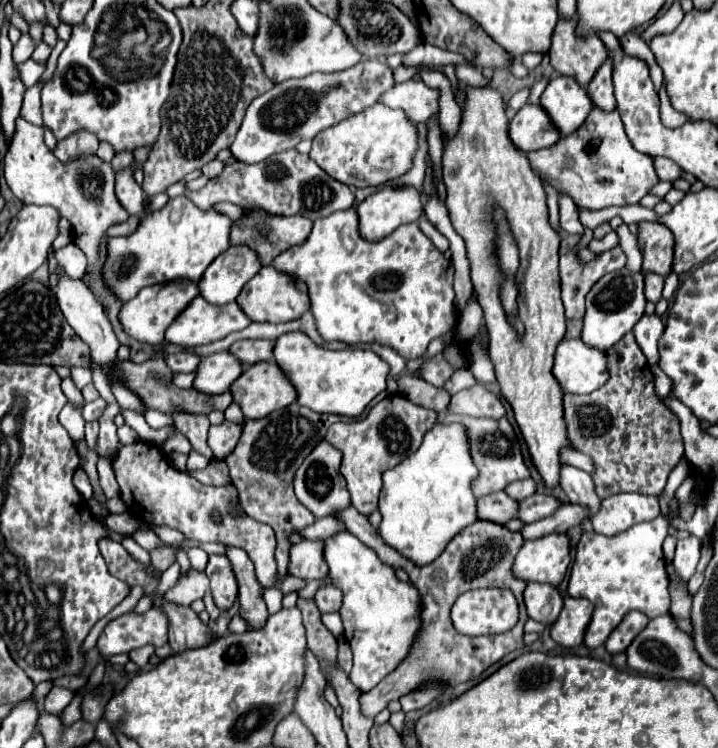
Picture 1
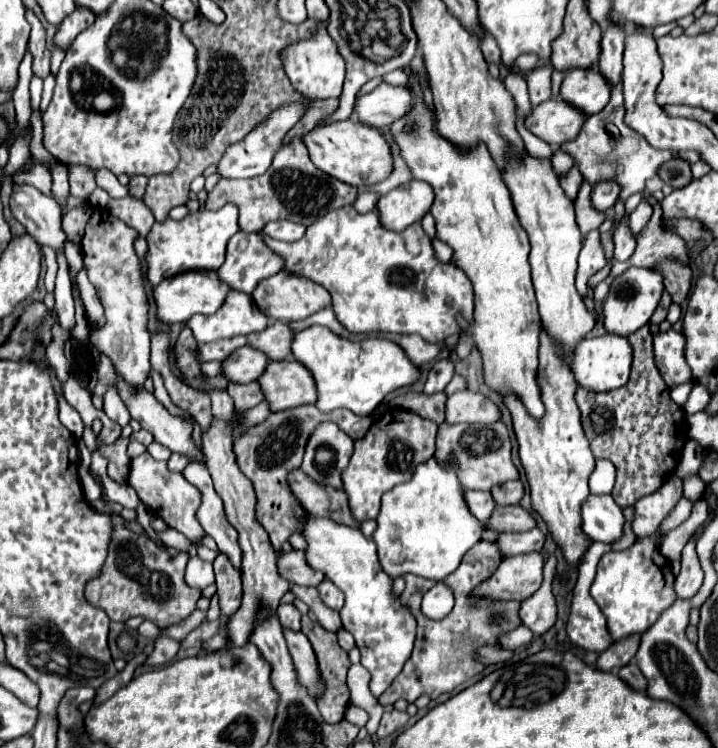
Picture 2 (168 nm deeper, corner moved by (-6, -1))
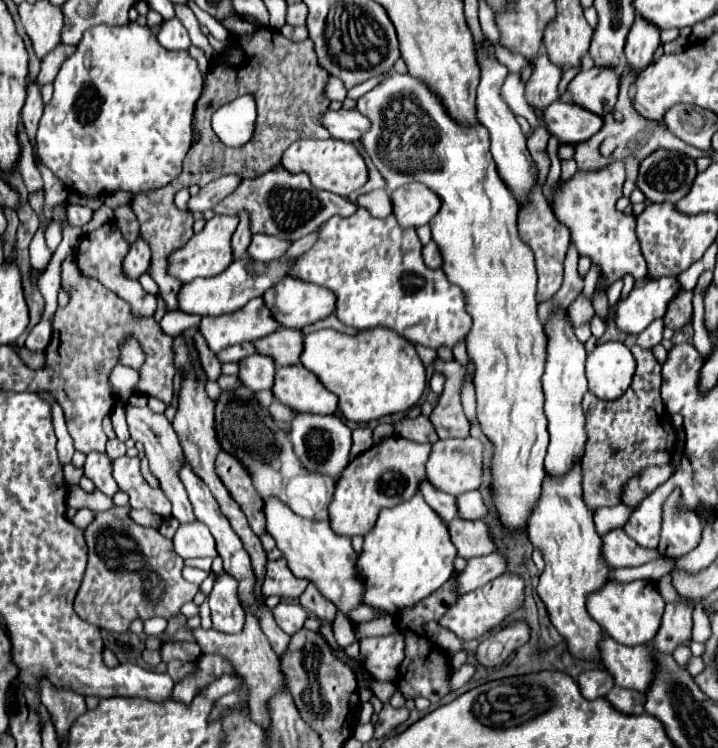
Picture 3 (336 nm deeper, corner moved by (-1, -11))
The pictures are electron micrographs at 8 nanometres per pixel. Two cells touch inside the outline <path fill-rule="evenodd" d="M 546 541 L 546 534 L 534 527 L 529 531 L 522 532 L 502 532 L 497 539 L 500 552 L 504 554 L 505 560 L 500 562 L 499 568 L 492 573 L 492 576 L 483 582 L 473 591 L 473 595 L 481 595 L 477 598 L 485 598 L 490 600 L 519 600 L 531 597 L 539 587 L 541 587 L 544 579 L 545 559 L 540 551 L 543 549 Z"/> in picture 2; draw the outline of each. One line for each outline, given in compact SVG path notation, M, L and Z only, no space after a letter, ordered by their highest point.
M539 527L522 532L502 532L497 539L500 552L506 558L522 553L540 552L545 541L546 534Z
M538 551L507 557L495 573L473 591L473 595L494 601L522 602L541 587L544 565L545 559Z

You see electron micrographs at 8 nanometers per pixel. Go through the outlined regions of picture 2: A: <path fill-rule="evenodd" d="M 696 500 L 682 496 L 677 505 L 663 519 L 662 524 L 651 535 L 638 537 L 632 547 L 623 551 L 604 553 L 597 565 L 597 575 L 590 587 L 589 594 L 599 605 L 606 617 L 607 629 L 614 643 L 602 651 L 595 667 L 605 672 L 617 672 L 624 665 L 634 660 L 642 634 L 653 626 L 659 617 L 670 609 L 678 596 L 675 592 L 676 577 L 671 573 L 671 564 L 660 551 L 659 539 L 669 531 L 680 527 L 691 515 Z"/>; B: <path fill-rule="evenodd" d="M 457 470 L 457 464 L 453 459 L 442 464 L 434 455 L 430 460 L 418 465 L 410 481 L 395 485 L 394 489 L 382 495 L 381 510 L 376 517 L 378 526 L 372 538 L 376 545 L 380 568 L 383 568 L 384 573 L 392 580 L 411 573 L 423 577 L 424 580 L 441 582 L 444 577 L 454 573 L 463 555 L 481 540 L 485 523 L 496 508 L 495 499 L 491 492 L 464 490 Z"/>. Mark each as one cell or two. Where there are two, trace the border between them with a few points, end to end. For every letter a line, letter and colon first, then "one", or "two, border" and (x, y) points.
A: two, border (641, 634), (632, 633), (614, 642)
B: two, border (464, 490), (463, 500), (467, 509), (484, 523)

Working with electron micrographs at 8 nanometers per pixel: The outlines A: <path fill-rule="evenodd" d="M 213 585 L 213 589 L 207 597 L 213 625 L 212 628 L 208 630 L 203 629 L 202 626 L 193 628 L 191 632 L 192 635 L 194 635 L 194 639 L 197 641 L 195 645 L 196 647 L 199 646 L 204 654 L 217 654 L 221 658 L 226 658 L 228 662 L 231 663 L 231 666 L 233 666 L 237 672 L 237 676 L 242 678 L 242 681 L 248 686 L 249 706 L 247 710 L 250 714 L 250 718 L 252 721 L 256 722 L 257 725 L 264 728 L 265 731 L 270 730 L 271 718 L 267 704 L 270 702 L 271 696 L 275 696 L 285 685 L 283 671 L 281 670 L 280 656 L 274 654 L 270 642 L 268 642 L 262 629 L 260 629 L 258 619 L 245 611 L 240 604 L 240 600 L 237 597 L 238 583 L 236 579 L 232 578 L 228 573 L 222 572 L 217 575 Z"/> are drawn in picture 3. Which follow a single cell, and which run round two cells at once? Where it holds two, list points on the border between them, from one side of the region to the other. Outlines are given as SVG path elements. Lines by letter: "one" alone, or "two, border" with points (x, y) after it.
A: two, border (246, 611), (244, 613), (244, 623), (239, 632), (226, 633), (212, 628)

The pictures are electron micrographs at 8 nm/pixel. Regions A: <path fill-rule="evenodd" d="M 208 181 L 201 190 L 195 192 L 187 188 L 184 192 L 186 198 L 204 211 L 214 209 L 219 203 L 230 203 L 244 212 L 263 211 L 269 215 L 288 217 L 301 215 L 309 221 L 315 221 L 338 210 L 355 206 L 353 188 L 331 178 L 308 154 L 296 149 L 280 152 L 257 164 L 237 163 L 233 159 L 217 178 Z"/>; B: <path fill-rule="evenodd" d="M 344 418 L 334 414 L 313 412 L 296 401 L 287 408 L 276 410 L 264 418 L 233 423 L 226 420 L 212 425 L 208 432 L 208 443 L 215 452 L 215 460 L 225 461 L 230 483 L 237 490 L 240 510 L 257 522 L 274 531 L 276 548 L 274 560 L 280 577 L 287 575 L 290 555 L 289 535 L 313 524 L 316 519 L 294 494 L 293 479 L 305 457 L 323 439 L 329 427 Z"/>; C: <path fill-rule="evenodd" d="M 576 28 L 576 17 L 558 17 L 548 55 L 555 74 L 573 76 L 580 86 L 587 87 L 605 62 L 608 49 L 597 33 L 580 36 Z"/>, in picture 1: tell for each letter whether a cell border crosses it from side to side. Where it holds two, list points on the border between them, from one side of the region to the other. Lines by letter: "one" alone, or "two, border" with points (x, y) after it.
A: one
B: two, border (245, 420), (236, 445), (224, 460)
C: one

